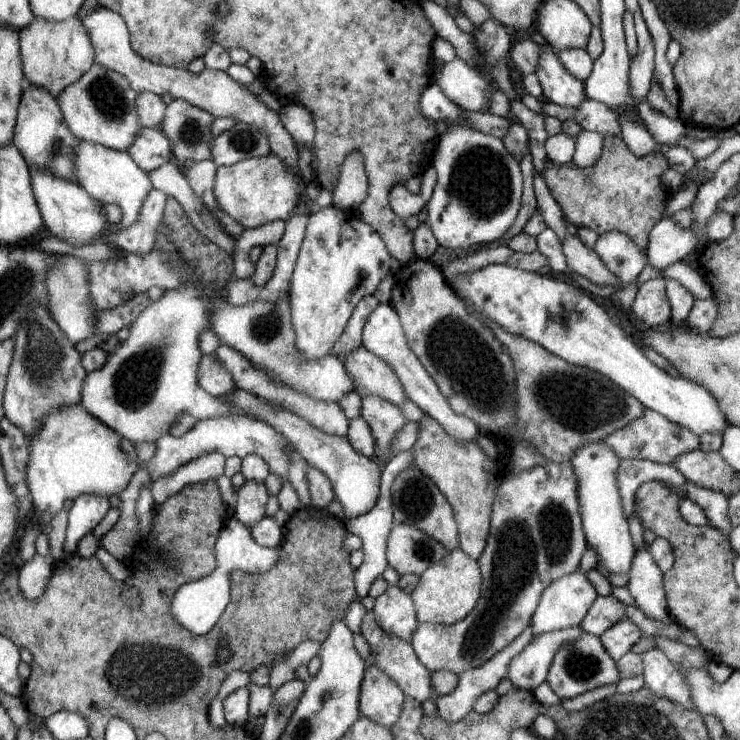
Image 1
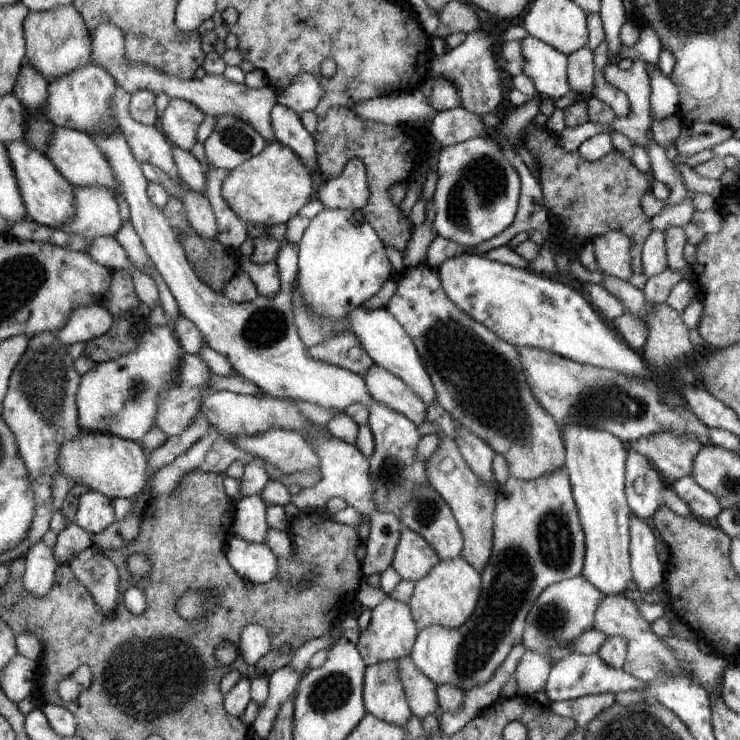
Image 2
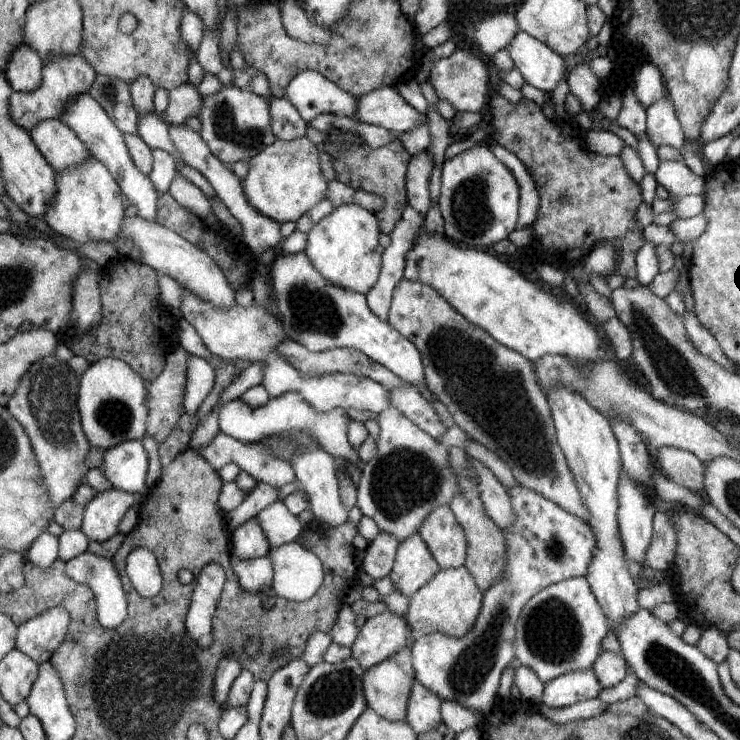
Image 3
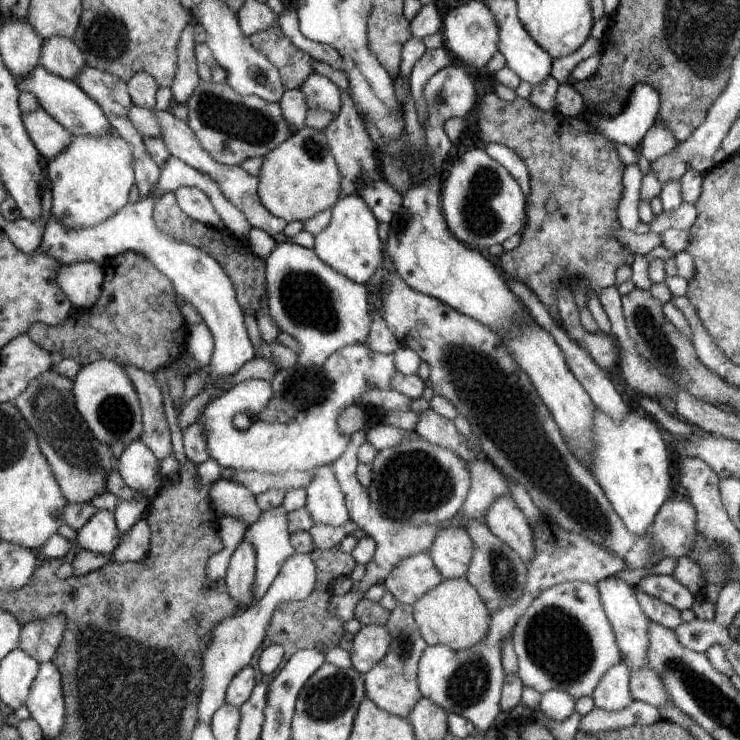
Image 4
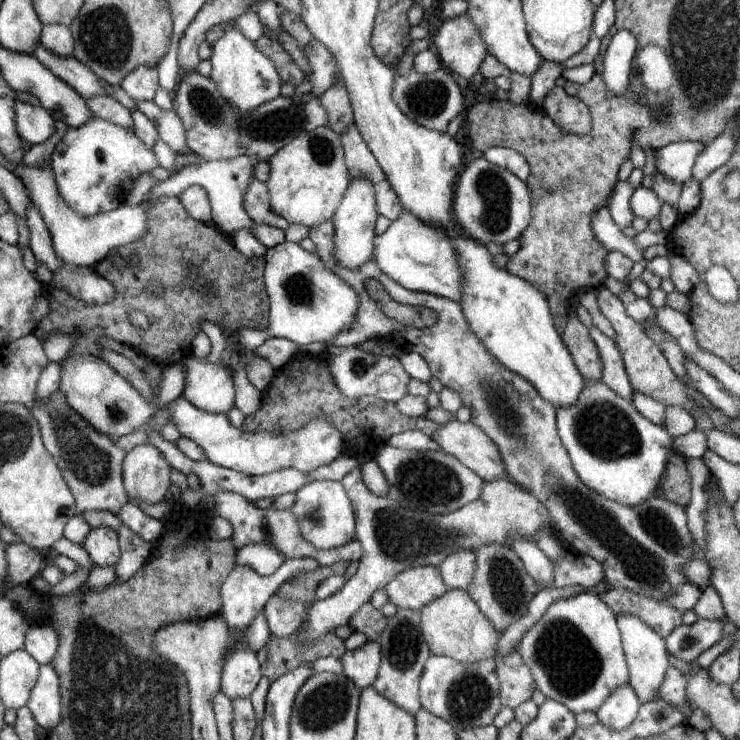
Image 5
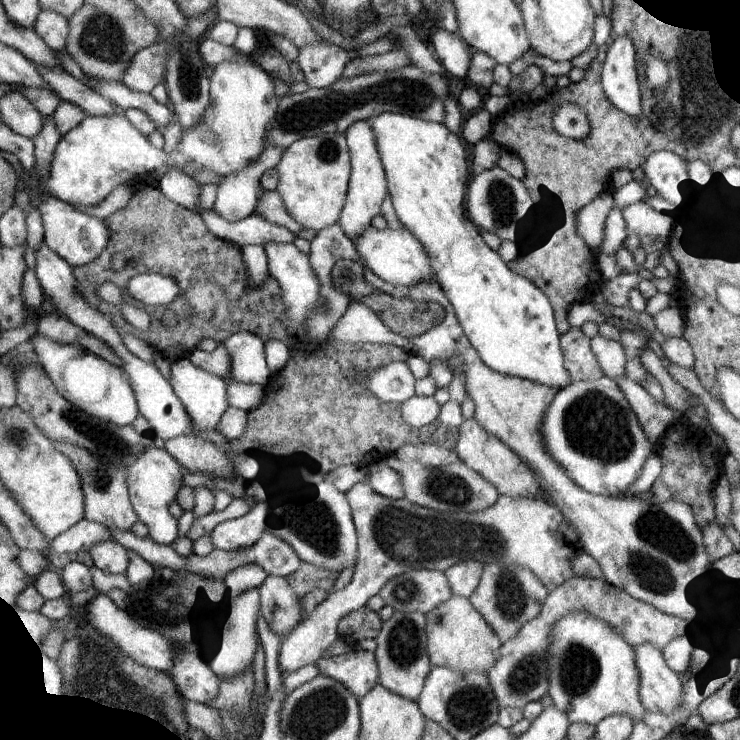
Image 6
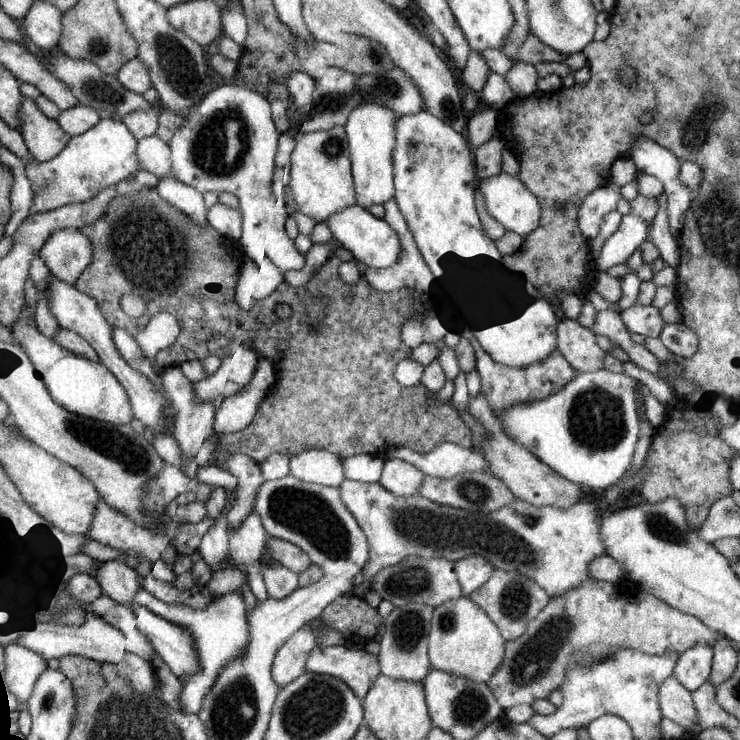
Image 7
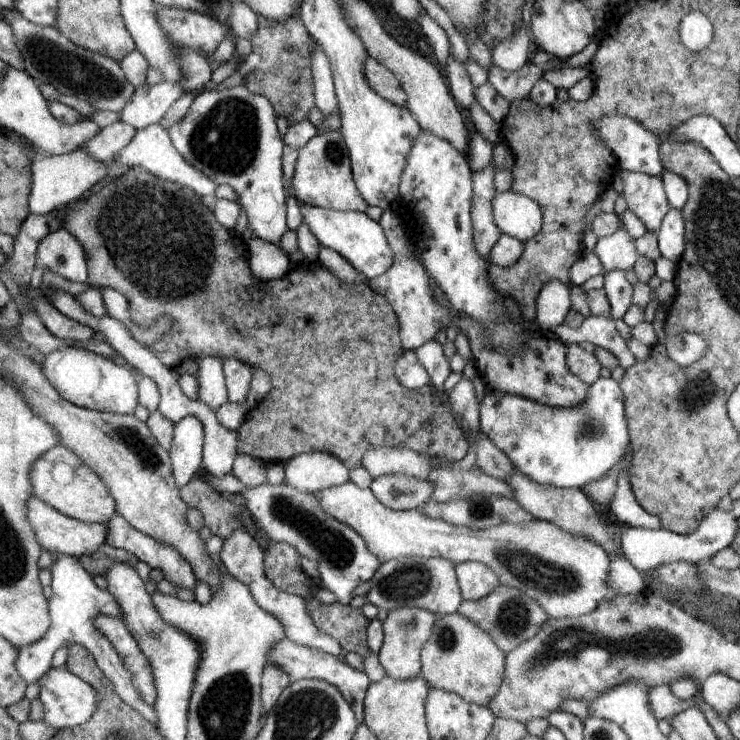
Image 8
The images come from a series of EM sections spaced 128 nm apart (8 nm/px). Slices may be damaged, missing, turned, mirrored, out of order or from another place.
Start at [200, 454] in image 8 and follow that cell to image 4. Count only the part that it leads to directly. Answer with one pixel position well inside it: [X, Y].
[198, 278]

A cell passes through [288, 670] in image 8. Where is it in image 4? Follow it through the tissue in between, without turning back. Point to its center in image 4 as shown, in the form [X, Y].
[371, 643]

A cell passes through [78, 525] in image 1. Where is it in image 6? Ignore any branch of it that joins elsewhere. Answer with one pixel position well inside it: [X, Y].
[109, 556]

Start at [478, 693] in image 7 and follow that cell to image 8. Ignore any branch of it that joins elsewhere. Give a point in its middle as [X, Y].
[453, 723]

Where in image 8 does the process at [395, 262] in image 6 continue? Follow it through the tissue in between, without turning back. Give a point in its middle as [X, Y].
[360, 241]

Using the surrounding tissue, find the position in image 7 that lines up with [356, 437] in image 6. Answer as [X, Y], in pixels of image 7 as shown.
[359, 430]

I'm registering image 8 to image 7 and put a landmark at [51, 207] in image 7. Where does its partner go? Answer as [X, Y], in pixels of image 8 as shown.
[54, 200]

